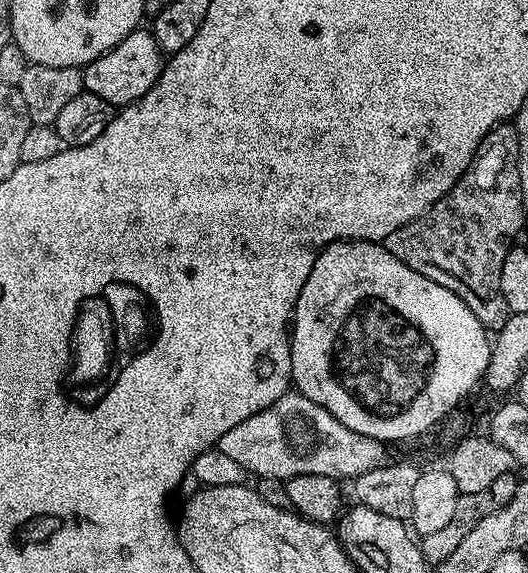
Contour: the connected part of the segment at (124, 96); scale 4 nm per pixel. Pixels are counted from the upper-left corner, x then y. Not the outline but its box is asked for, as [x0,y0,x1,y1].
[83,29,163,109]

